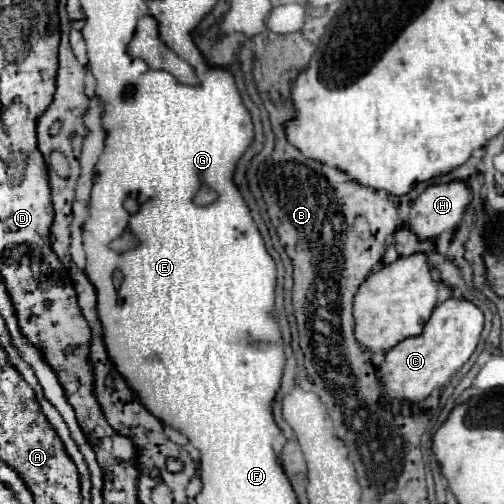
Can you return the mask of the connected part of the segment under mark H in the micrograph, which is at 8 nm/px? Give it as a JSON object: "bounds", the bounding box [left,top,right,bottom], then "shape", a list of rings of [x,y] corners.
{"bounds":[407,181,471,241],"shape":[[[463,181],[429,185],[411,205],[407,227],[419,241],[437,239],[443,231],[455,229],[471,199]]]}

